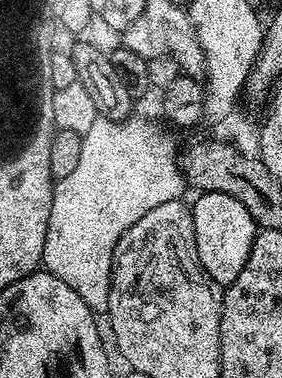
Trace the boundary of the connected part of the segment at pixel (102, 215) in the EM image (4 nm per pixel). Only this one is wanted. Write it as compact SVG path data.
M98 119L82 134L78 167L66 179L56 181L52 190L43 268L78 291L78 299L96 315L108 312L112 256L122 235L158 203L185 196L186 178L175 143L158 126L136 120Z

